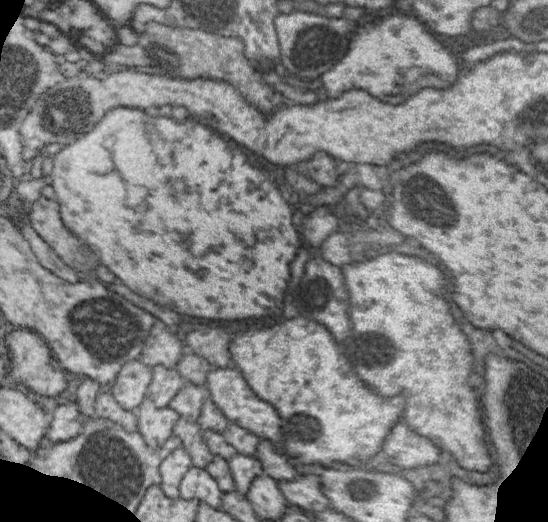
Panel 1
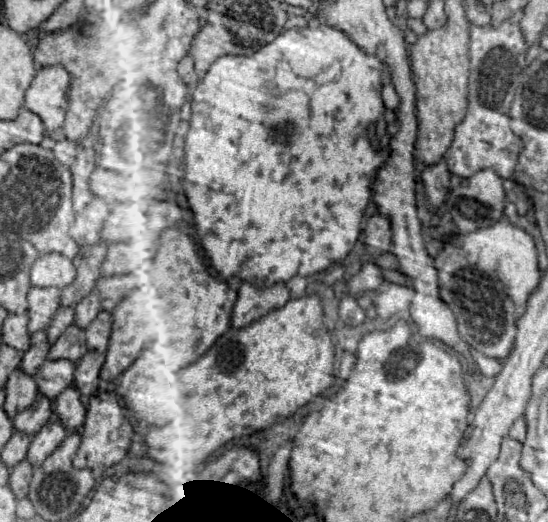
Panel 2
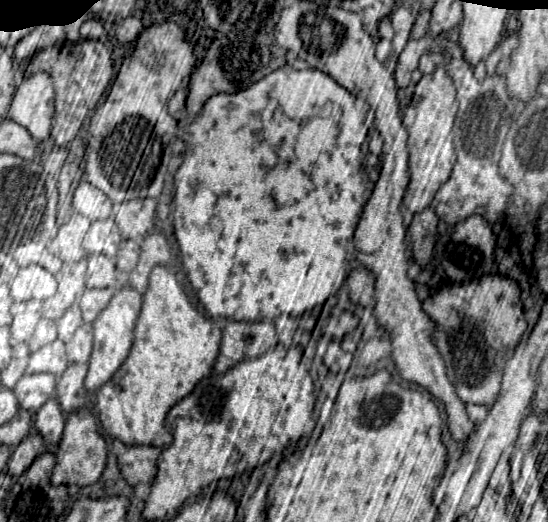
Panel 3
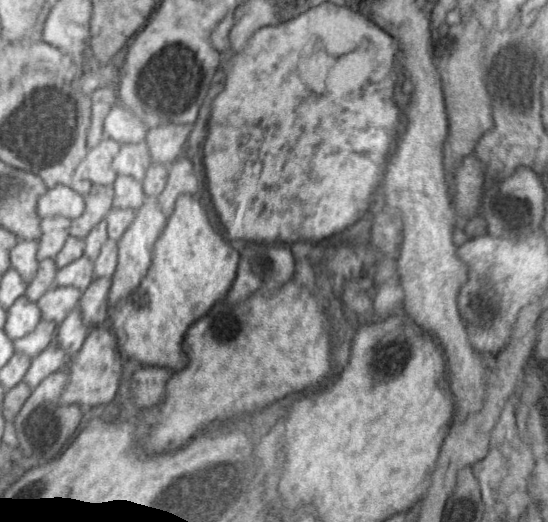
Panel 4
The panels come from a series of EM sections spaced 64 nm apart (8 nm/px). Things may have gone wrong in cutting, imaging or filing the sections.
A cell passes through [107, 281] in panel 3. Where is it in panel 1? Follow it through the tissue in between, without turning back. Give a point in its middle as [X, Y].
[190, 400]

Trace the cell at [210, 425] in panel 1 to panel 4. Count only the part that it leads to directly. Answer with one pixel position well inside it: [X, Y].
[119, 220]

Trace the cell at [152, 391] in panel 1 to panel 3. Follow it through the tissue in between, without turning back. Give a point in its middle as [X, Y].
[104, 237]

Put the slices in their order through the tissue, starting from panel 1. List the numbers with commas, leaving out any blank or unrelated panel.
1, 4, 3, 2

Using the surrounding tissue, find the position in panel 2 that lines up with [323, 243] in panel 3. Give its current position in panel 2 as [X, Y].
[336, 202]

